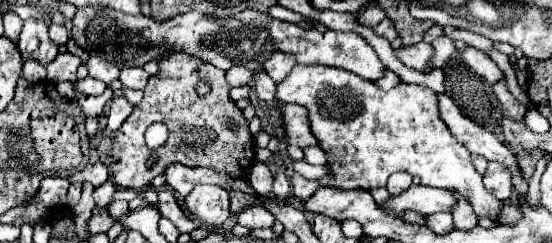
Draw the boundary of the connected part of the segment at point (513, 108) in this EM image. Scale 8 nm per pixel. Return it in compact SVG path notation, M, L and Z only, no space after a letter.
M501 78L501 80L493 86L493 92L495 92L497 100L501 102L501 112L503 112L503 116L509 116L511 120L513 120L513 118L521 120L521 118L525 116L525 110L527 110L527 108L507 90L507 80L505 80L505 78Z

